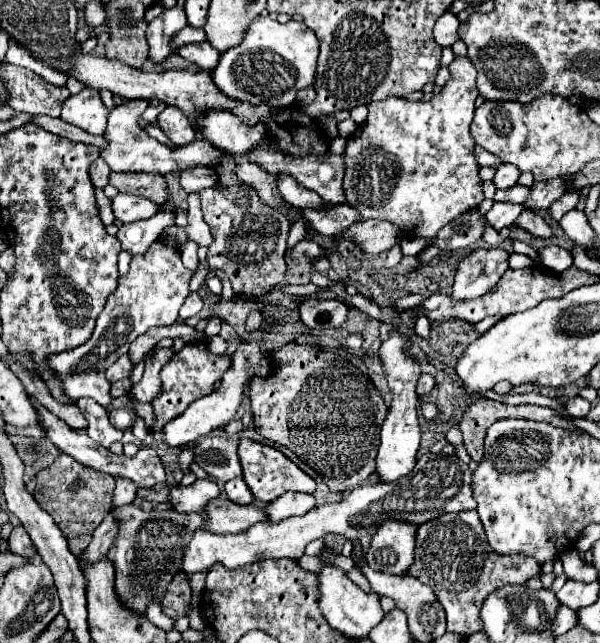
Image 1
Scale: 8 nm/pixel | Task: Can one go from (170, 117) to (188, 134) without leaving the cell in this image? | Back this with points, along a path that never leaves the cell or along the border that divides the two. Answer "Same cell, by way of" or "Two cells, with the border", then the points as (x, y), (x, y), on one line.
Same cell, by way of (186, 133)

